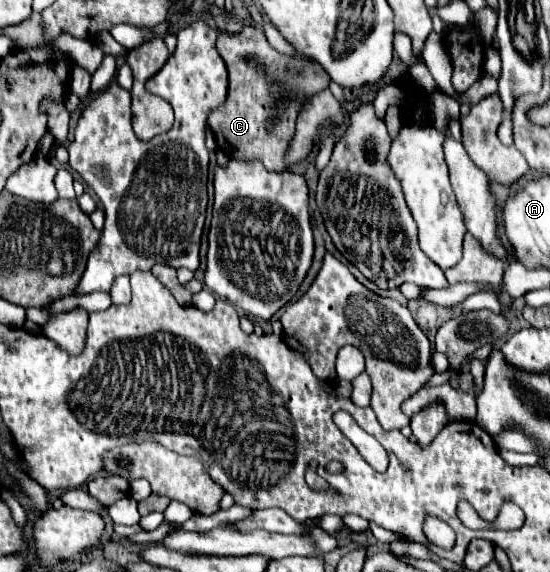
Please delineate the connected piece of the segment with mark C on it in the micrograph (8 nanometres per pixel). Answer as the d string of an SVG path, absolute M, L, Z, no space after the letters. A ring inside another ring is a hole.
M252 26L236 36L220 36L216 48L228 68L228 96L208 114L218 150L232 160L256 160L268 170L284 170L284 152L294 136L296 118L306 100L328 88L330 76L316 62L278 54L266 42L264 32Z

